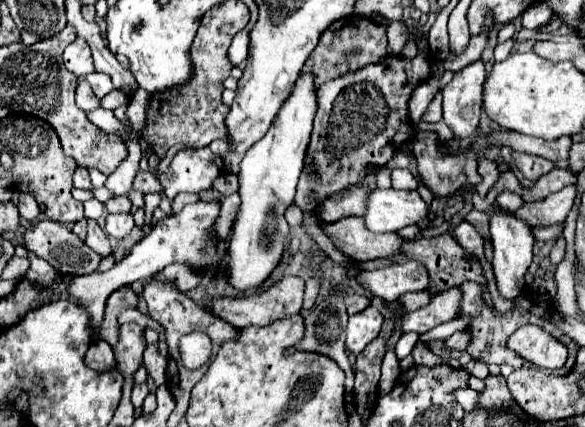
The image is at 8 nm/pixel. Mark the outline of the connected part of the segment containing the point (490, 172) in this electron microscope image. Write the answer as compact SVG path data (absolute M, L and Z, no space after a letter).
M484 156L478 160L478 172L482 177L482 182L476 185L475 189L480 197L485 198L490 188L498 180L500 172L497 163Z

